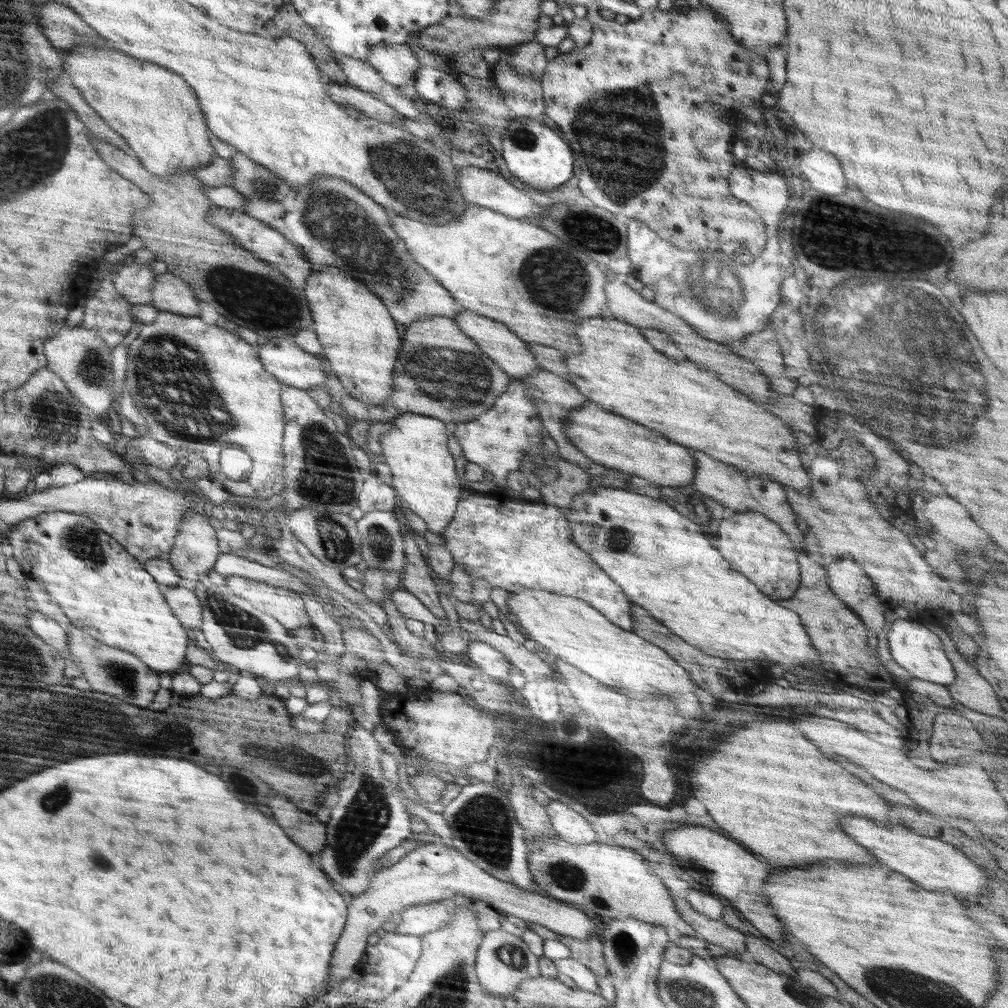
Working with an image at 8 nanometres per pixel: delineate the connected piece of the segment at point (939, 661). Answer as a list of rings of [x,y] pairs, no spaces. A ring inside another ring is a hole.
[[[901,613],[901,618],[892,622],[886,638],[888,639],[888,648],[891,650],[890,656],[912,677],[941,685],[950,684],[955,679],[954,668],[942,648],[938,635],[918,623],[911,614],[906,616]]]

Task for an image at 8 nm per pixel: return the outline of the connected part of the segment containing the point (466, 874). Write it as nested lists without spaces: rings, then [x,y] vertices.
[[[442,842],[420,844],[416,850],[412,850],[394,866],[388,865],[376,872],[369,881],[370,886],[362,894],[353,896],[352,901],[347,905],[346,926],[332,954],[326,991],[340,984],[353,973],[354,967],[367,947],[368,936],[390,920],[394,912],[401,913],[412,905],[428,903],[432,900],[464,894],[489,902],[504,912],[512,913],[522,920],[540,924],[564,937],[580,940],[592,935],[600,935],[604,926],[600,920],[574,908],[574,905],[545,897],[533,890],[525,891],[515,884],[505,883],[490,876],[454,847],[449,847]]]

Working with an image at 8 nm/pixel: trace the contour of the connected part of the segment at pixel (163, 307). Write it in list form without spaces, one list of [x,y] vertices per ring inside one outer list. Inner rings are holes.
[[[172,273],[155,276],[151,284],[151,301],[154,308],[160,311],[173,312],[186,316],[199,316],[198,298],[190,285]]]

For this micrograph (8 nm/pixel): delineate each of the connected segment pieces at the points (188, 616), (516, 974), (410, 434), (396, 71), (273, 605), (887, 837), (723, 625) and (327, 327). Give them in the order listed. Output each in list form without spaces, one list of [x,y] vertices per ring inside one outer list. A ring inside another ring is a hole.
[[[162,584],[158,586],[163,598],[170,605],[176,618],[188,629],[191,636],[193,636],[197,630],[201,631],[201,624],[203,623],[202,607],[192,588],[181,586],[180,584],[174,587]]]
[[[503,930],[485,932],[477,952],[475,971],[485,992],[501,998],[504,994],[513,994],[523,980],[541,975],[539,958],[530,952],[521,937]]]
[[[405,412],[392,420],[393,428],[379,436],[381,455],[392,472],[392,486],[404,507],[426,521],[427,530],[440,535],[453,520],[460,499],[467,492],[456,474],[454,458],[448,451],[446,423],[440,419]]]
[[[376,44],[376,48],[368,52],[367,63],[374,67],[384,82],[399,89],[404,86],[414,86],[416,72],[422,65],[406,44]]]
[[[238,575],[227,576],[225,581],[234,595],[246,599],[259,611],[274,616],[282,627],[297,629],[312,626],[298,593]]]
[[[848,816],[840,822],[840,828],[856,840],[860,846],[864,846],[868,852],[872,852],[877,863],[885,864],[892,870],[908,876],[916,884],[928,890],[938,890],[938,888],[952,888],[952,892],[964,892],[964,894],[976,894],[984,890],[986,886],[986,876],[982,870],[970,862],[961,850],[950,843],[938,839],[938,837],[926,837],[912,829],[892,825],[877,825],[866,818],[860,816]]]
[[[600,488],[598,492],[583,492],[577,494],[572,502],[568,506],[570,513],[565,515],[570,525],[570,533],[572,533],[572,541],[576,546],[580,546],[581,550],[590,554],[592,561],[597,564],[608,576],[618,584],[618,587],[622,589],[624,595],[631,600],[633,604],[637,604],[647,610],[652,618],[659,620],[664,626],[668,627],[676,636],[684,639],[684,642],[695,646],[700,649],[704,654],[714,656],[720,659],[726,660],[776,660],[776,662],[770,662],[772,669],[776,672],[782,671],[783,667],[792,668],[805,668],[806,666],[819,666],[820,667],[820,655],[817,654],[817,650],[811,645],[810,637],[806,632],[804,626],[802,626],[801,618],[792,610],[780,606],[777,601],[764,596],[746,576],[740,576],[738,572],[734,572],[730,568],[730,564],[720,556],[720,552],[708,542],[708,538],[700,532],[700,528],[690,522],[688,518],[684,518],[682,514],[678,514],[674,508],[668,508],[668,504],[665,502],[658,502],[658,500],[640,495],[634,492],[626,491],[626,489],[618,488]]]
[[[336,267],[318,268],[307,278],[303,291],[314,320],[312,330],[317,334],[323,348],[322,355],[329,360],[331,369],[340,379],[342,386],[348,390],[352,398],[361,400],[364,404],[383,403],[393,387],[393,380],[390,378],[394,372],[394,362],[396,362],[398,346],[401,343],[395,320],[391,317],[383,300],[364,283]]]

